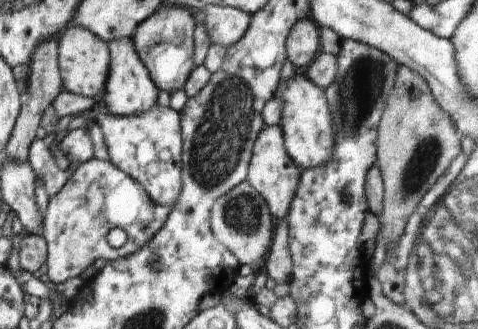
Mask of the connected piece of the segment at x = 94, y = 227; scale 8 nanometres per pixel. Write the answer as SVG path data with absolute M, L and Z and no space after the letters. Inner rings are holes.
M93 157L85 163L80 163L61 191L49 198L45 216L42 218L41 236L46 241L48 251L46 255L48 279L60 284L69 278L81 275L81 272L89 265L93 265L97 259L115 261L133 255L159 233L160 226L167 221L170 211L168 205L156 204L139 182L115 167L109 160ZM114 227L120 227L128 235L126 243L120 248L112 248L107 242L107 234Z

